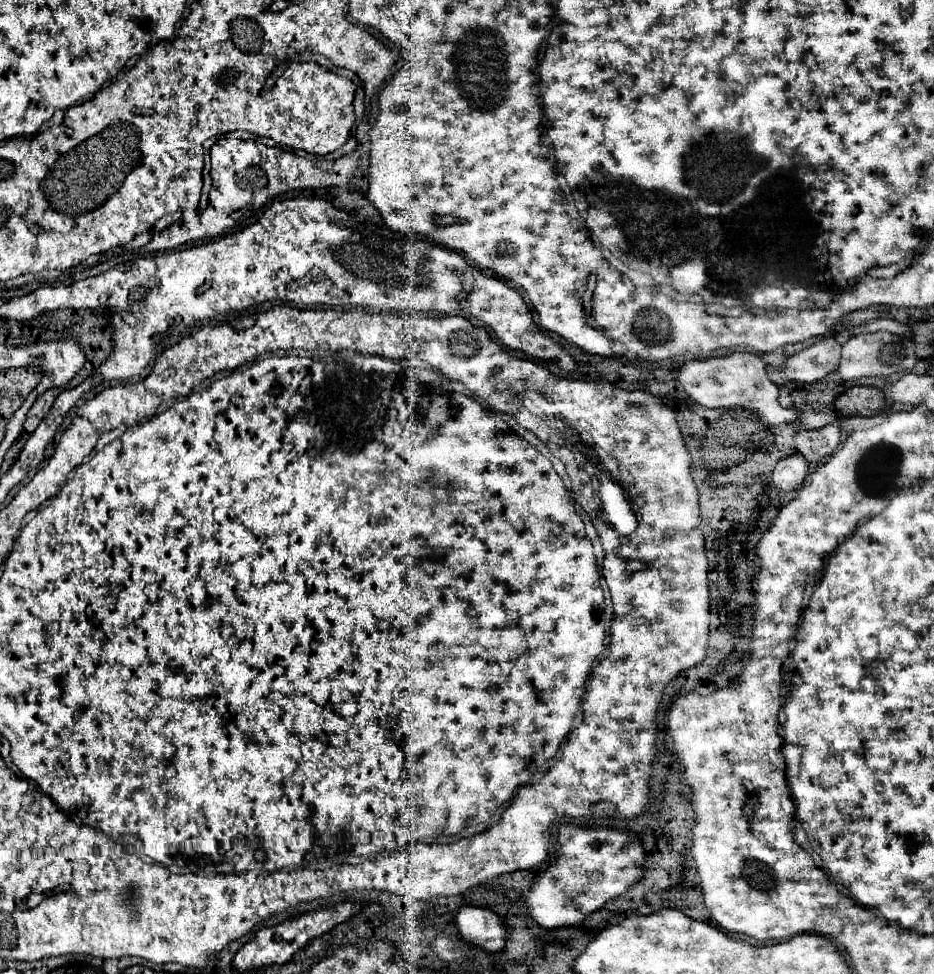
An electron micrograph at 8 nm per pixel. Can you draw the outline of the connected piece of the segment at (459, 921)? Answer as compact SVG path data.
M462 907L456 915L456 927L464 941L476 943L486 951L500 951L508 941L508 927L502 917L484 907Z

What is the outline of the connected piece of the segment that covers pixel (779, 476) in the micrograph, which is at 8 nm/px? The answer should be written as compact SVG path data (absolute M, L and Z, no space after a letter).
M800 453L784 457L774 467L772 483L780 491L794 491L794 489L798 489L802 485L804 477L808 473L808 467L810 467L810 463Z

